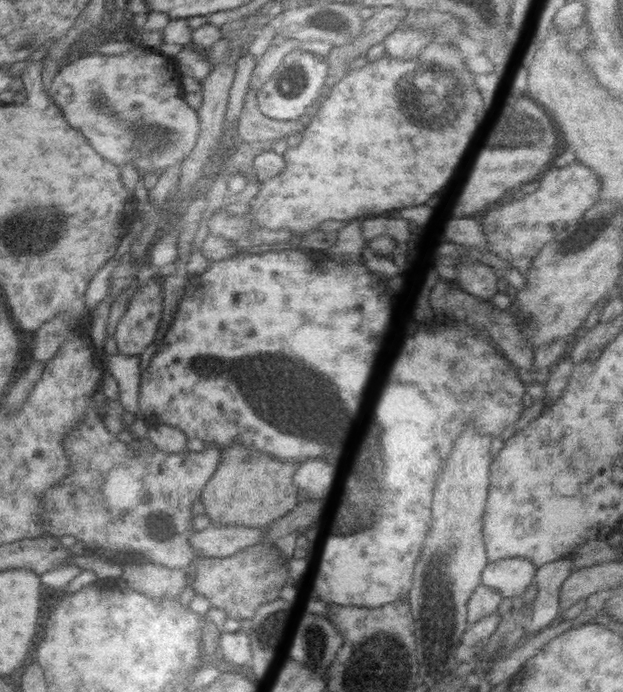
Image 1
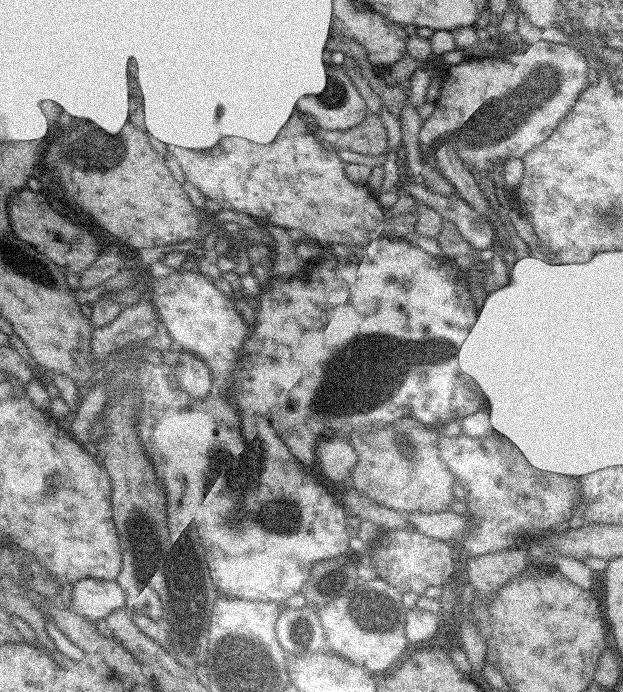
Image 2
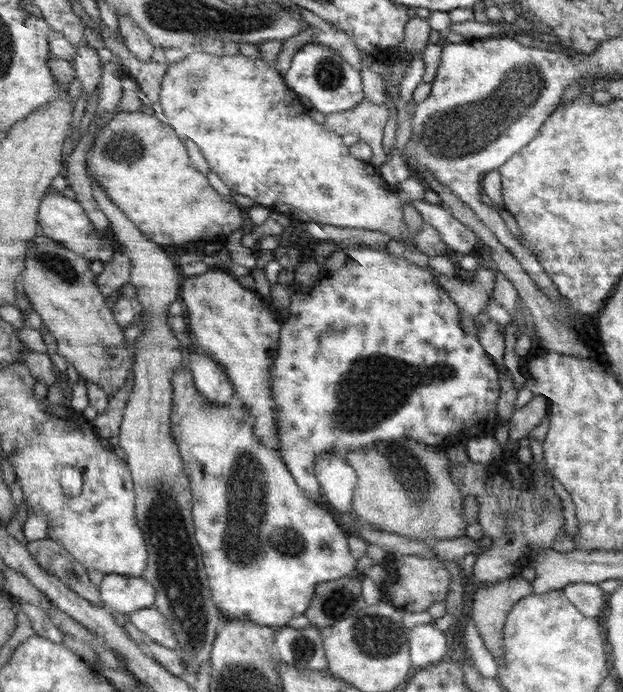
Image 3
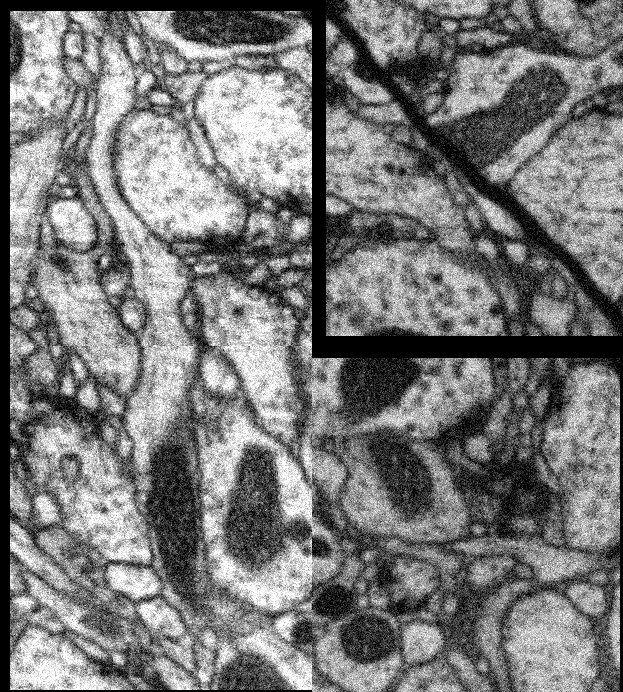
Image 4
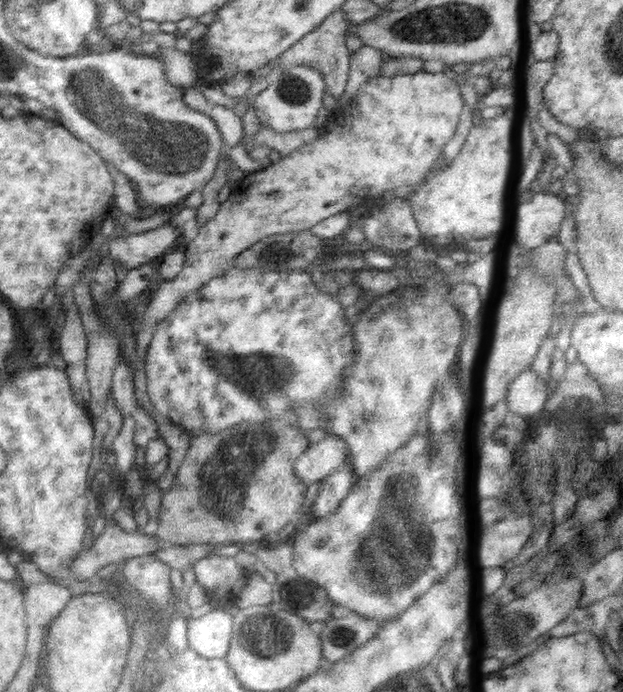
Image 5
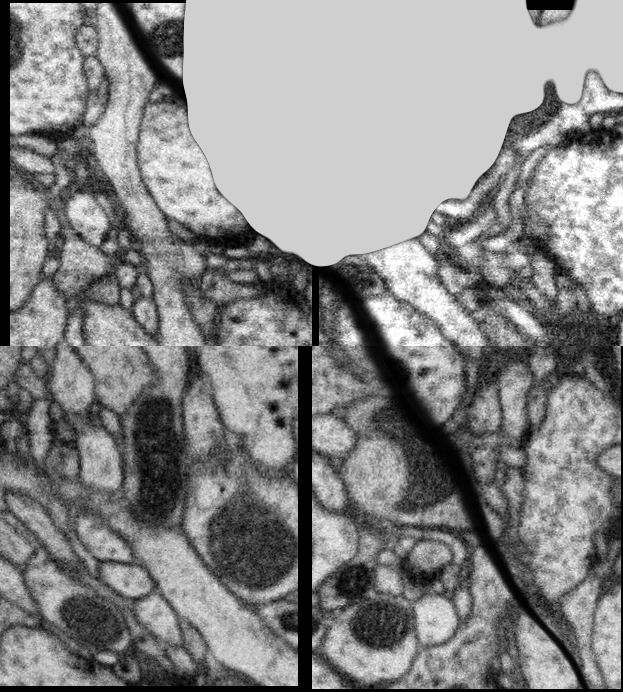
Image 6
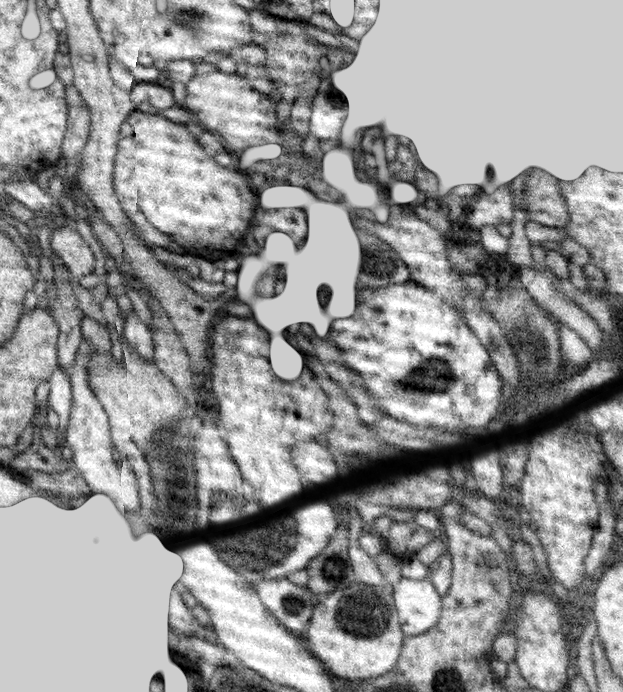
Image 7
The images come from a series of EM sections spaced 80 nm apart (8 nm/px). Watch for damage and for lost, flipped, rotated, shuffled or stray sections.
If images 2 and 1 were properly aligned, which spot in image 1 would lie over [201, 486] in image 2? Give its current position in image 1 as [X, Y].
[390, 465]

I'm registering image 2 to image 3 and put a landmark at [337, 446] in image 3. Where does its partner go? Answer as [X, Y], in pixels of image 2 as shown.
[335, 425]

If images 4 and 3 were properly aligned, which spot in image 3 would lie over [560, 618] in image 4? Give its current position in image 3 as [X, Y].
[565, 623]

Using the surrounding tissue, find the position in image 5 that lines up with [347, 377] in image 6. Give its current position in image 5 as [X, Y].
[311, 399]

